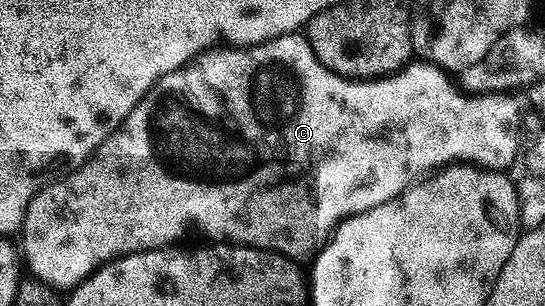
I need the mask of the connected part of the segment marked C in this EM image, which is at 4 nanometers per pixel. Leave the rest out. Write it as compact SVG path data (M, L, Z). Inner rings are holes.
M298 33L277 35L267 43L255 43L249 47L218 45L202 52L180 69L160 77L160 81L156 81L144 93L132 113L128 113L126 120L98 146L98 150L81 167L55 178L34 192L20 228L20 251L24 263L26 261L30 266L29 274L35 279L43 279L49 287L55 289L77 287L96 268L120 255L169 247L175 241L182 241L190 231L190 223L200 234L207 235L207 240L210 241L229 241L235 245L277 251L279 255L287 257L309 256L342 220L392 201L411 183L421 180L435 169L465 162L486 170L507 170L506 167L516 155L520 123L520 105L514 97L510 93L467 95L447 72L435 63L425 61L411 61L402 70L377 79L348 79L328 70L316 57L309 41Z

